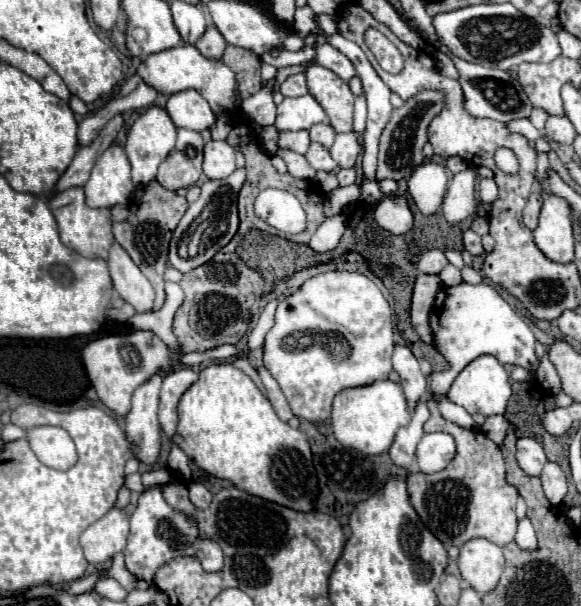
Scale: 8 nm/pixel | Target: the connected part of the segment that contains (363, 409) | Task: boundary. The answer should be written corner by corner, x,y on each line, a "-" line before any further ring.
376,380
360,388
346,388
336,394
332,406
332,430
338,442
346,448
360,450
362,454
382,454
388,452
394,434
400,426
410,422
410,412
406,408
404,392
400,384
392,380

